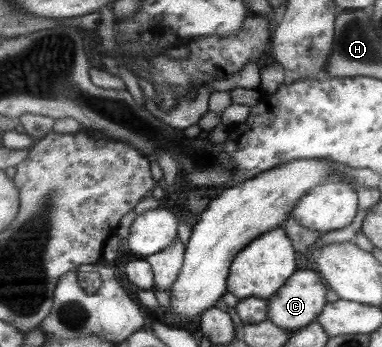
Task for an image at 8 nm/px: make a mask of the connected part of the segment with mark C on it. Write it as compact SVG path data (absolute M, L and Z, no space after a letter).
M305 267L291 276L286 281L285 287L278 289L275 296L268 299L269 317L271 323L277 325L281 329L287 331L297 331L306 328L307 325L313 323L321 315L325 307L325 295L327 295L327 287L325 287L325 279L322 275L317 275L317 270L309 271L311 267Z

